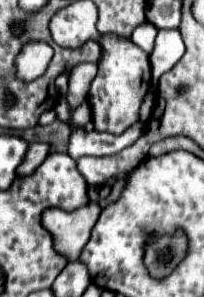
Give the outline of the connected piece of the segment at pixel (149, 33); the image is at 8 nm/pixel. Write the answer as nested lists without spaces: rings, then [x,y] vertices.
[[[145,22],[133,31],[131,35],[131,41],[139,47],[143,47],[143,51],[151,51],[153,49],[153,41],[155,41],[155,35],[157,35],[157,29],[149,22]]]

